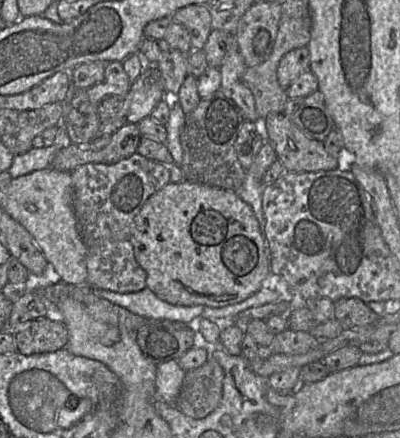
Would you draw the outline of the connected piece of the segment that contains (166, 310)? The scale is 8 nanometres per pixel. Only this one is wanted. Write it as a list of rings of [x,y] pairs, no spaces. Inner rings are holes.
[[[149,288],[132,293],[91,289],[96,296],[146,319],[188,323],[202,314],[205,306],[176,306],[159,299]]]

